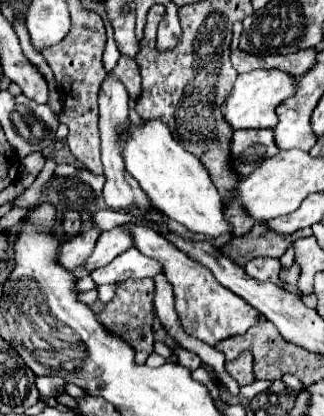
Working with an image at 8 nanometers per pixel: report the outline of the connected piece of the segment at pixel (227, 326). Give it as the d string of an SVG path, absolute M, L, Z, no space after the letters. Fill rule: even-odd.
M140 221L126 223L126 227L132 231L134 247L138 247L144 255L148 255L148 257L156 259L158 263L162 263L162 269L164 269L168 281L174 287L176 311L178 311L178 317L180 317L182 327L184 327L186 333L198 337L200 341L204 341L208 345L216 345L218 341L222 341L226 337L246 333L248 327L252 327L252 325L266 319L260 311L256 311L242 297L238 297L238 295L230 293L226 287L222 287L214 279L214 275L212 275L212 271L208 267L204 267L202 263L190 259L190 255L186 255L184 251L174 247L170 241L166 241L154 229L150 229L146 225L140 225Z

